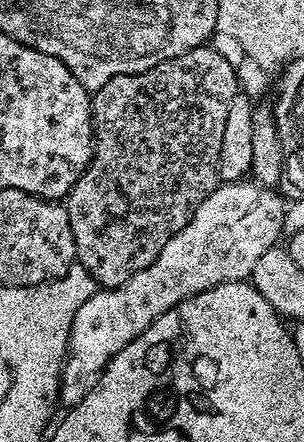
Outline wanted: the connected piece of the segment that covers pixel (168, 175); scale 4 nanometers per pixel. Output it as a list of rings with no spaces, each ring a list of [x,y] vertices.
[[[209,47],[193,48],[190,52],[183,53],[182,56],[164,60],[142,72],[116,76],[108,80],[100,90],[92,93],[93,157],[90,158],[89,165],[85,167],[83,174],[70,190],[67,199],[64,201],[64,206],[69,215],[76,263],[84,268],[92,280],[101,288],[118,288],[120,284],[127,282],[127,278],[131,278],[139,270],[151,266],[151,262],[157,257],[161,247],[183,225],[188,224],[194,210],[199,206],[199,202],[203,202],[203,198],[208,196],[212,189],[218,187],[217,151],[220,150],[220,139],[223,136],[223,126],[227,119],[228,108],[231,106],[232,100],[239,95],[239,89],[237,89],[237,72],[233,69],[232,62]]]

